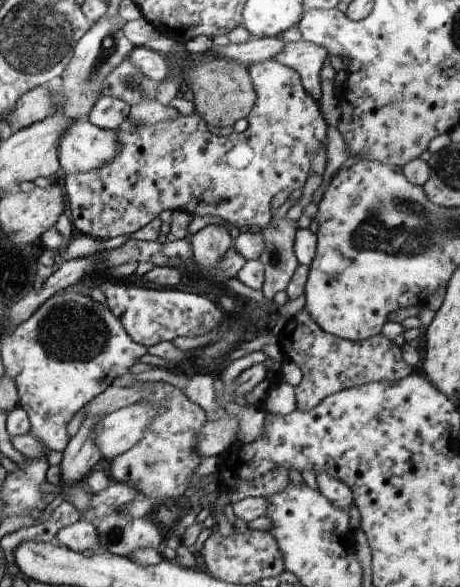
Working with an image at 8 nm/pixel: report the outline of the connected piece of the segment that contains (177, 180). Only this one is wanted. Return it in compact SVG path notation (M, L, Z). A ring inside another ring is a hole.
M275 59L247 66L257 101L247 119L249 128L231 136L216 136L197 111L189 116L179 114L175 120L165 118L157 124L139 124L129 118L117 128L119 148L115 158L95 170L64 175L61 182L69 198L69 215L82 235L100 240L129 236L145 227L166 210L187 212L191 216L214 216L233 227L261 230L273 216L271 202L281 191L292 193L304 188L311 160L328 144L326 123L319 102L304 90L299 74Z

